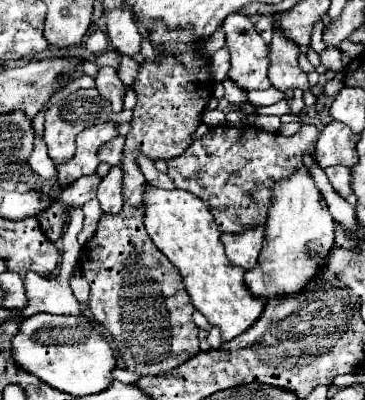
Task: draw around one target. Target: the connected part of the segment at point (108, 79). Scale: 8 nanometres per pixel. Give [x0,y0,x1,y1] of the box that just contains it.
[96,67,126,113]

